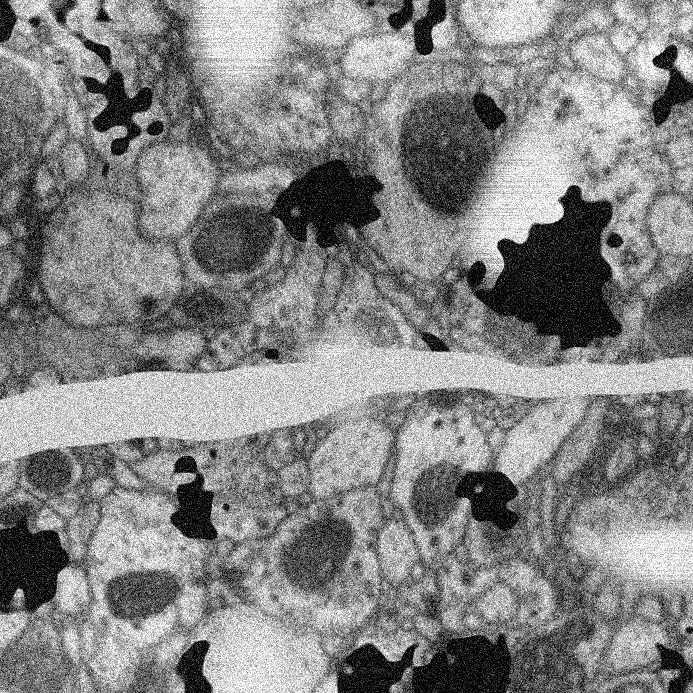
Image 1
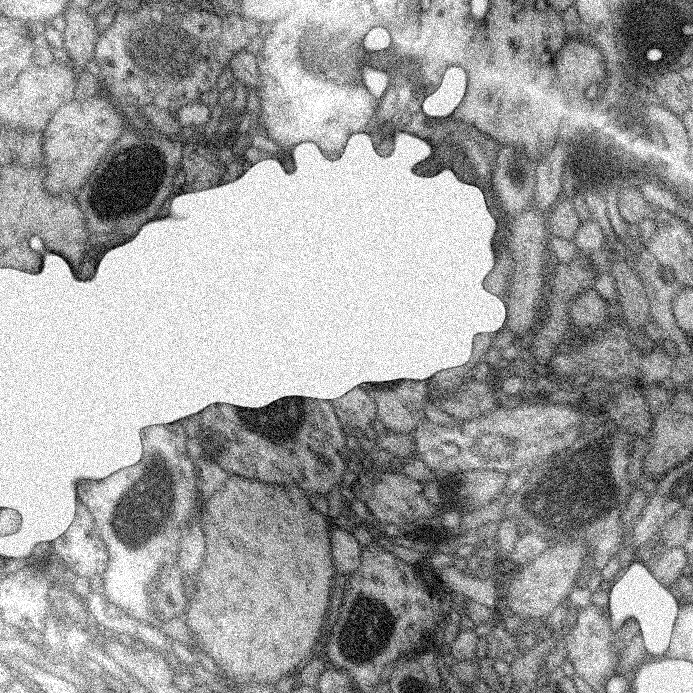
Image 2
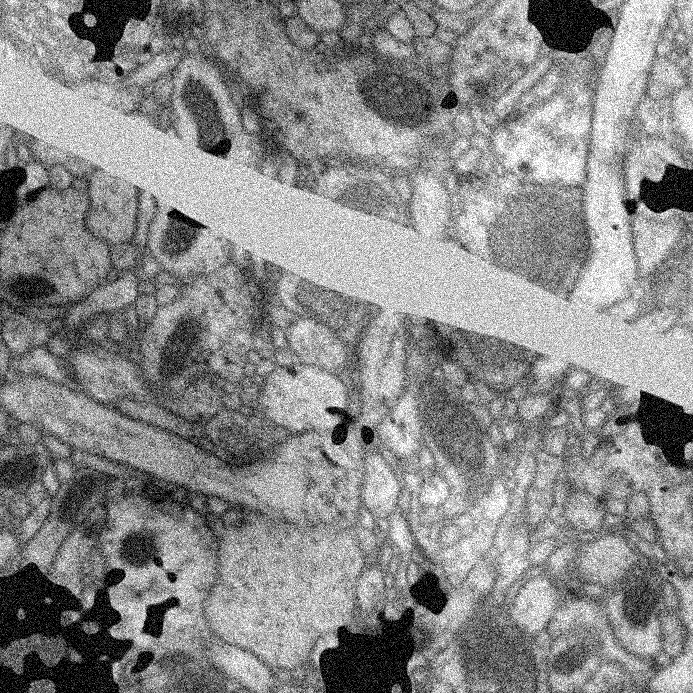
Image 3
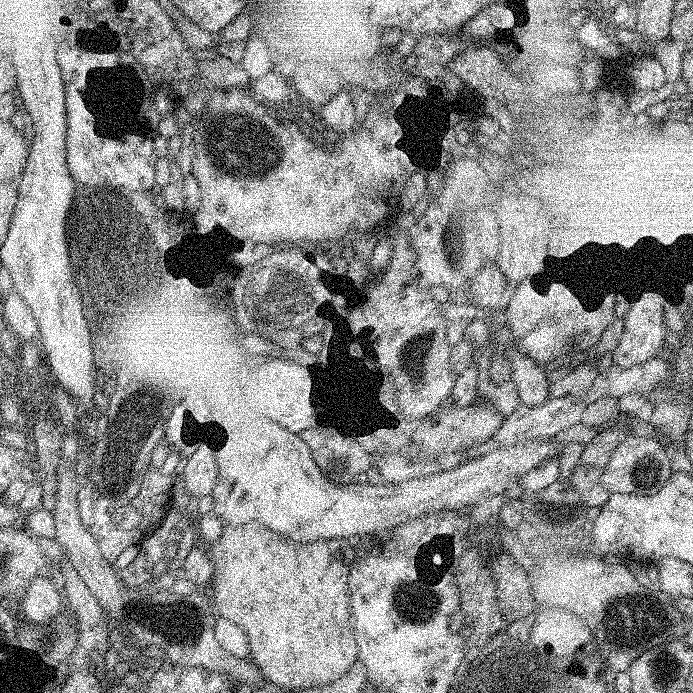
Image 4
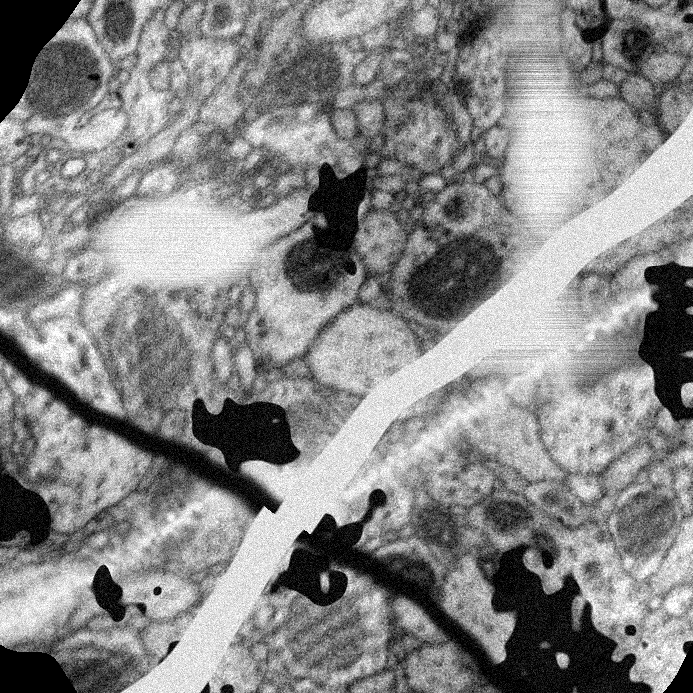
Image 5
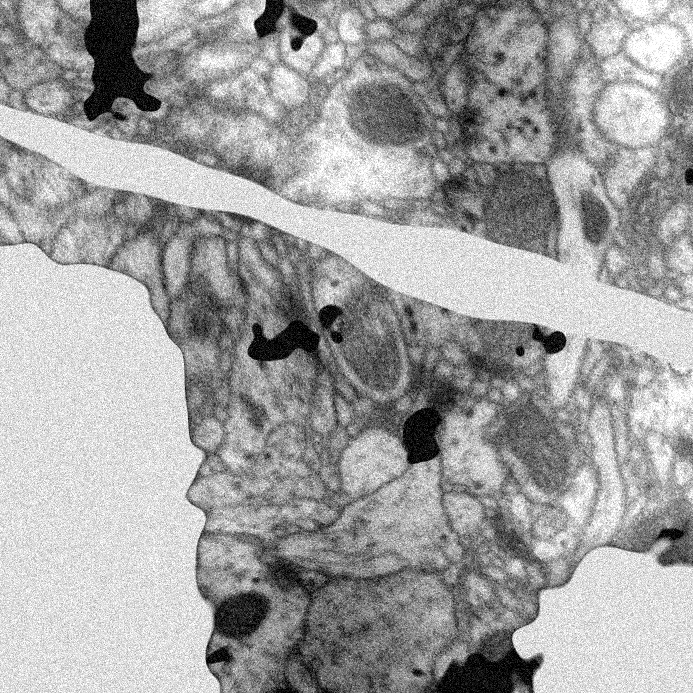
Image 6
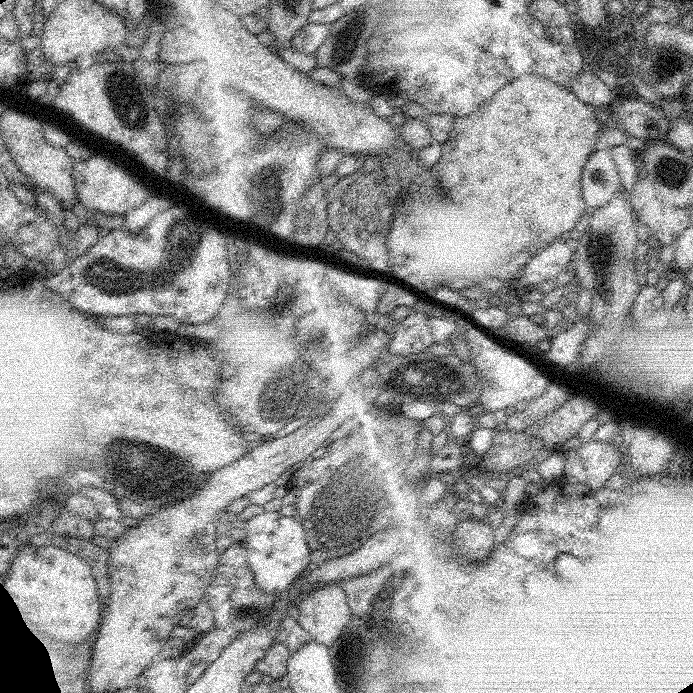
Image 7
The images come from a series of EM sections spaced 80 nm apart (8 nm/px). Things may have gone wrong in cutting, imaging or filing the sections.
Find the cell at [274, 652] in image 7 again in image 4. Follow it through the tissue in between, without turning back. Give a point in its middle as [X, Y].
[0, 74]

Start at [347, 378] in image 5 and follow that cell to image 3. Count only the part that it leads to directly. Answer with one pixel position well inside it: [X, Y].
[309, 397]

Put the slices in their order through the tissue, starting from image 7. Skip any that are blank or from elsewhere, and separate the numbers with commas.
7, 3, 4, 6, 1, 2, 5

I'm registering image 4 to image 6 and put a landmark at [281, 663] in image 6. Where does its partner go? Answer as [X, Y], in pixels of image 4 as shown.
[378, 658]

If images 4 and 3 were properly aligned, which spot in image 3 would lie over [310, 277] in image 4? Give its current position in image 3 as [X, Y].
[336, 194]

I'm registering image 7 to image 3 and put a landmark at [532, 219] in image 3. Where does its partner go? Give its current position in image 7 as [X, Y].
[334, 509]

